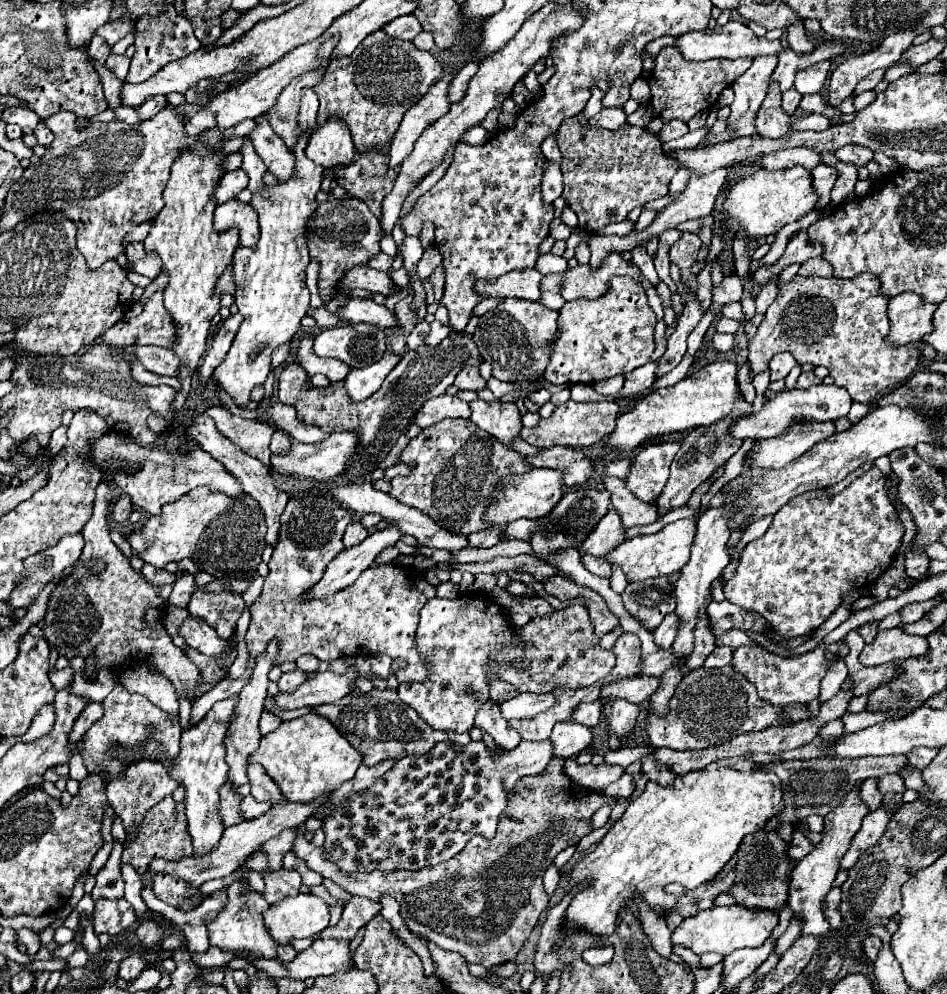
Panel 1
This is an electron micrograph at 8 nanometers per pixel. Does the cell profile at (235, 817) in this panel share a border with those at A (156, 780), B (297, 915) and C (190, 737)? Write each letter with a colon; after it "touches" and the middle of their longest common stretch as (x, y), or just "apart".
A: apart
B: apart
C: touches (219, 804)

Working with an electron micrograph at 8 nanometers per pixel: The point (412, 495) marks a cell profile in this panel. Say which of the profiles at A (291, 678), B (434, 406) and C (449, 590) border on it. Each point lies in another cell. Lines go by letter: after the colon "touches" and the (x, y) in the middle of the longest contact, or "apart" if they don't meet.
A: apart
B: touches (445, 418)
C: apart

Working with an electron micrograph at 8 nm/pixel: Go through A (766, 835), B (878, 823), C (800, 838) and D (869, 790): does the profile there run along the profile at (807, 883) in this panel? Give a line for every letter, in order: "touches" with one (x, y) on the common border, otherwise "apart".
A: touches (789, 884)
B: touches (853, 838)
C: touches (807, 854)
D: touches (862, 799)

